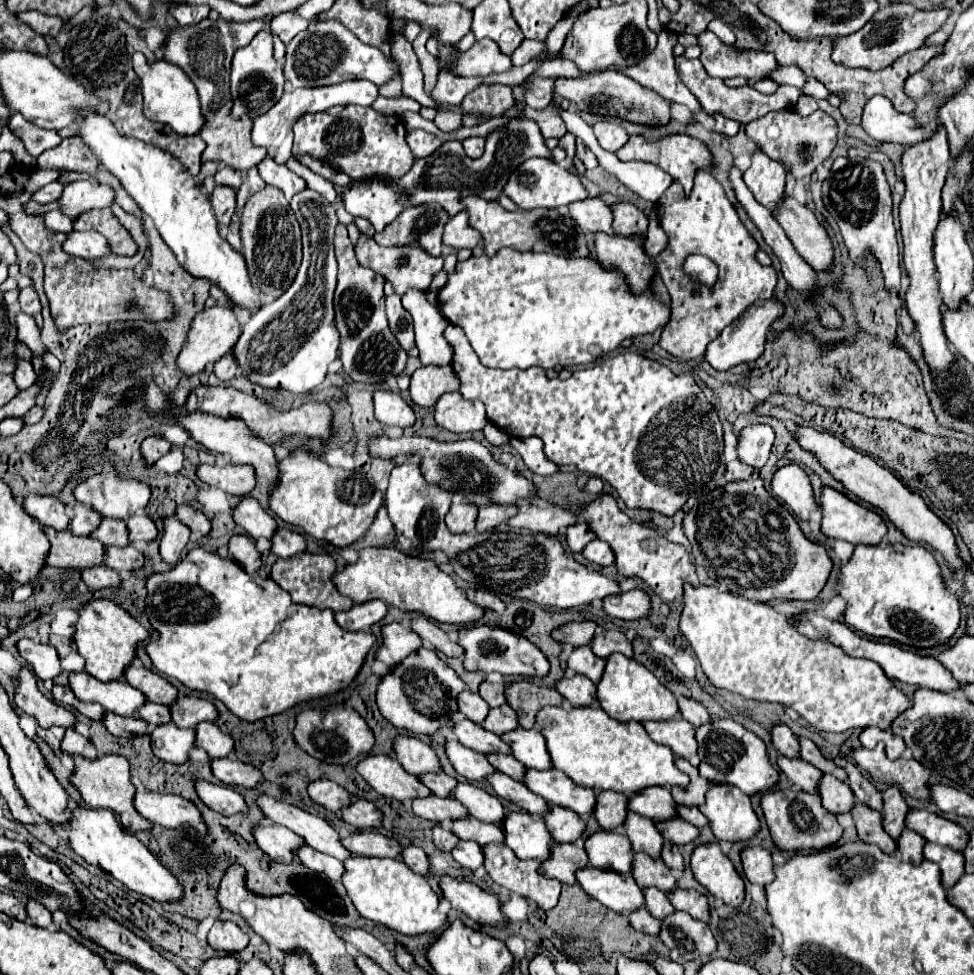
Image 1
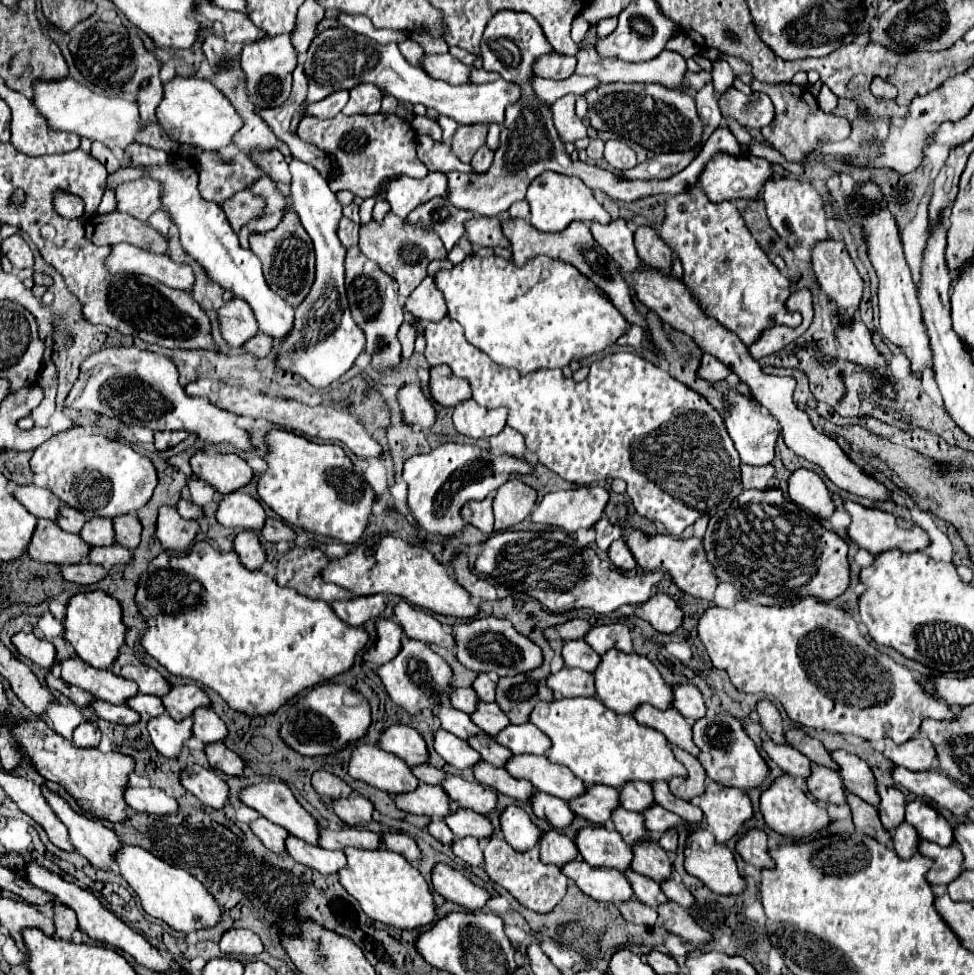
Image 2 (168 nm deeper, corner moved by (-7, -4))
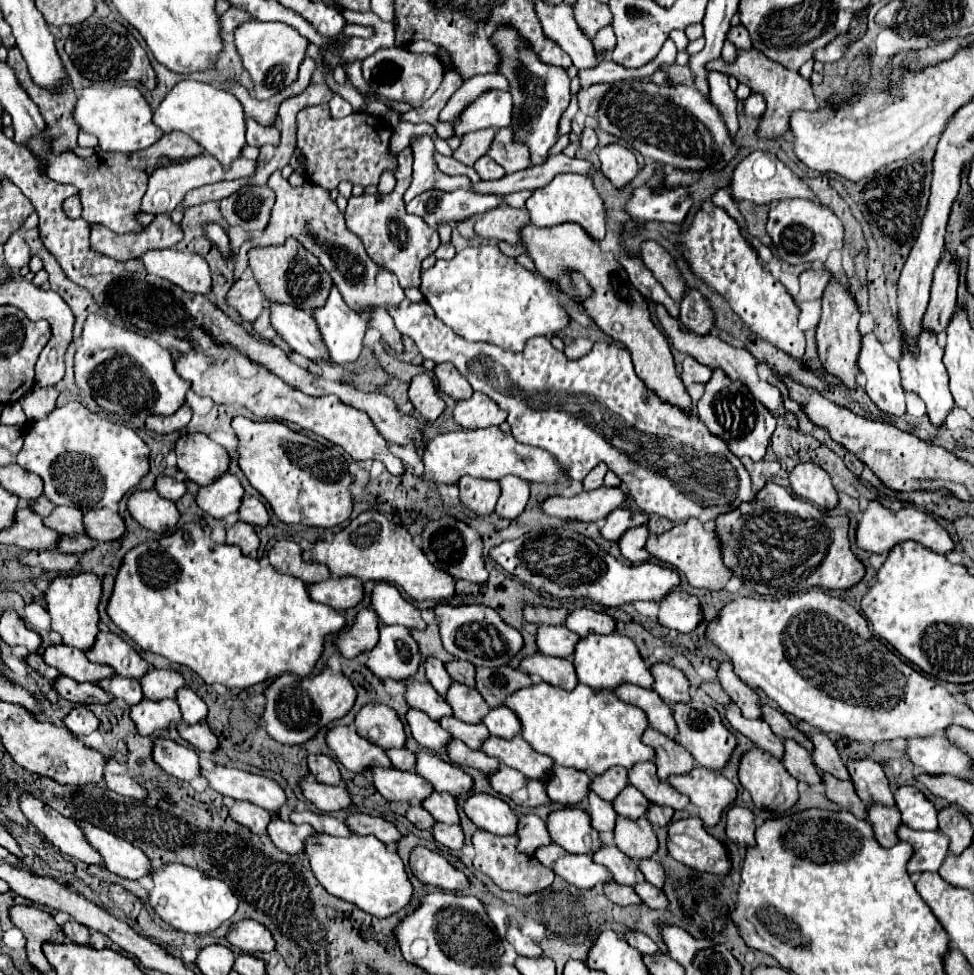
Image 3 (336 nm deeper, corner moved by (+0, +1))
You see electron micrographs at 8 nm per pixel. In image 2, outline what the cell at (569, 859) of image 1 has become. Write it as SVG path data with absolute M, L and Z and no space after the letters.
M553 828L541 834L539 850L541 850L541 862L555 866L563 866L577 856L575 842Z

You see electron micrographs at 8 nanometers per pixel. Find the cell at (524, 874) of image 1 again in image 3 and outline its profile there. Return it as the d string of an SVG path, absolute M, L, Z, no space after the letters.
M478 829L472 837L472 843L476 849L474 869L488 875L504 891L512 891L518 895L532 895L532 893L540 893L540 891L548 889L554 881L552 869L540 865L540 861L536 861L536 857L528 857L516 849L516 845L518 845L516 835L500 837L500 835L492 835L484 829Z

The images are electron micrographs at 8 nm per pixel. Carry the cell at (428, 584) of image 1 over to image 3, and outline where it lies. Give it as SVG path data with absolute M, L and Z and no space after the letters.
M368 511L358 515L346 529L334 535L330 543L318 541L310 551L304 551L304 561L318 561L330 569L334 577L358 577L366 581L384 581L400 585L414 601L448 601L456 595L456 579L432 567L424 551L414 543L414 537L400 525L394 525L384 515Z

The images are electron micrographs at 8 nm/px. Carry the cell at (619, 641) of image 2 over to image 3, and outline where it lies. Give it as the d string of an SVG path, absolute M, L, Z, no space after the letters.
M574 609L568 619L566 619L566 627L574 633L578 633L580 637L588 637L592 633L614 633L616 631L616 619L606 615L606 613L596 613L592 609Z

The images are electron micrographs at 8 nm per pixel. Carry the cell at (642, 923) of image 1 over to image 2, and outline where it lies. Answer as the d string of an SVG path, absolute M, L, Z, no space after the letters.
M635 898L629 900L629 902L621 902L619 904L619 912L631 924L653 926L657 922L657 910L651 908L651 906L643 906L643 902L639 902Z

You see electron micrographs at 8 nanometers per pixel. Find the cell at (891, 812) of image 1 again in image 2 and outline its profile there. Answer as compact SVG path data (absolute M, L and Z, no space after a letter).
M879 786L877 794L881 798L877 806L881 822L891 832L895 830L895 826L899 826L905 820L905 798L901 790L897 790L895 786Z

